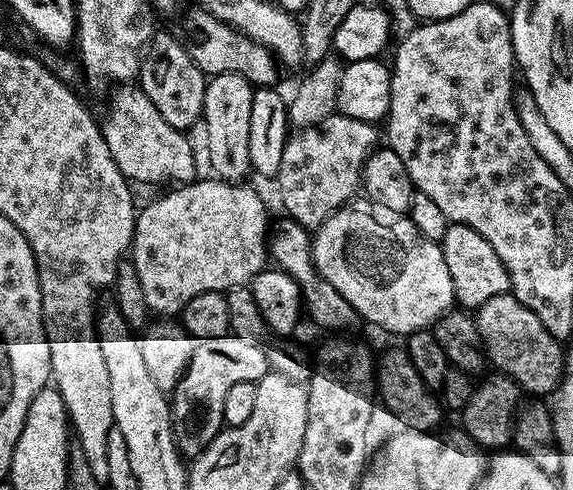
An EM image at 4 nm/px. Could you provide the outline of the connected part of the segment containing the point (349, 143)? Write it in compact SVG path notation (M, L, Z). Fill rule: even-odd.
M336 112L321 120L319 126L310 126L304 130L296 129L288 137L285 152L281 152L281 168L277 175L277 183L279 182L279 198L287 209L284 211L294 218L297 224L304 226L308 232L314 232L330 214L348 205L356 197L354 194L360 193L363 165L381 142L380 131L378 134L375 130L378 130L376 123L353 120Z

